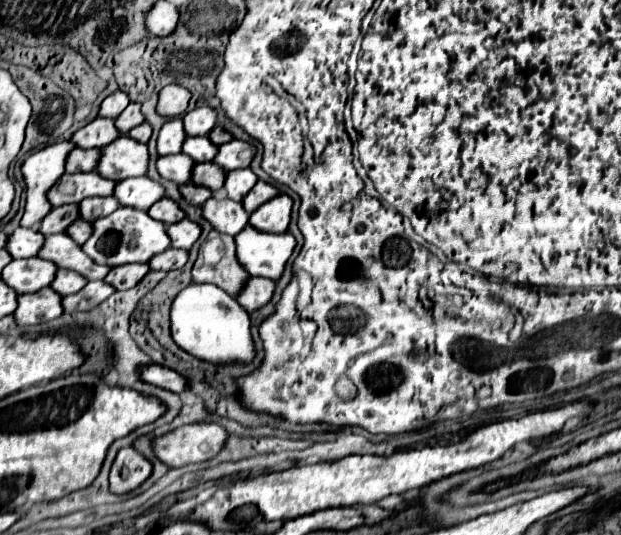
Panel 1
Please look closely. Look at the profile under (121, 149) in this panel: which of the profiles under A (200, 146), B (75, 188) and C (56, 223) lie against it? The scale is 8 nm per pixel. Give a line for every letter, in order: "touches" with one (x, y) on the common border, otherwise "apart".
A: apart
B: touches (105, 177)
C: apart

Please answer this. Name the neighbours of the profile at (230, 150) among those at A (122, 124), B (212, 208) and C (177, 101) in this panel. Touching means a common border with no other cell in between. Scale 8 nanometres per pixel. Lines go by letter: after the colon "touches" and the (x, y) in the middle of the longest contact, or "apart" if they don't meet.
A: apart
B: apart
C: apart

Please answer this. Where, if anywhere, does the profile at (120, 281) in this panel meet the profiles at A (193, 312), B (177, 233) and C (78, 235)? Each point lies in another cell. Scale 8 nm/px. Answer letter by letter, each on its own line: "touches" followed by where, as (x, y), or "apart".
A: apart
B: apart
C: apart

